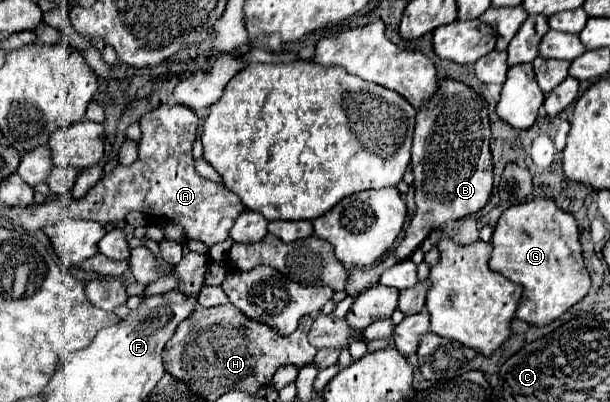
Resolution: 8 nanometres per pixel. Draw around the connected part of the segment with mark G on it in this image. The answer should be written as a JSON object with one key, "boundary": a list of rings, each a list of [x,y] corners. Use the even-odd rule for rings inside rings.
{"boundary":[[[532,199],[522,205],[514,205],[502,213],[502,217],[496,223],[494,235],[492,235],[492,257],[490,257],[490,269],[504,275],[506,279],[524,285],[524,295],[520,299],[520,307],[516,311],[518,319],[524,319],[530,325],[542,327],[558,319],[562,313],[566,313],[572,305],[576,305],[590,289],[590,273],[584,265],[582,247],[580,247],[580,233],[576,219],[562,211],[552,199]]]}

